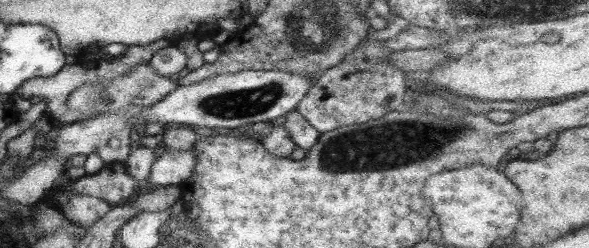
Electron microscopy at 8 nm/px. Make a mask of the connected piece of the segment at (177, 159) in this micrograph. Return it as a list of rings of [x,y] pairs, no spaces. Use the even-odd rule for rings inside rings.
[[[195,148],[181,150],[181,152],[165,152],[158,156],[151,165],[148,181],[153,187],[178,185],[193,171],[197,161]]]

